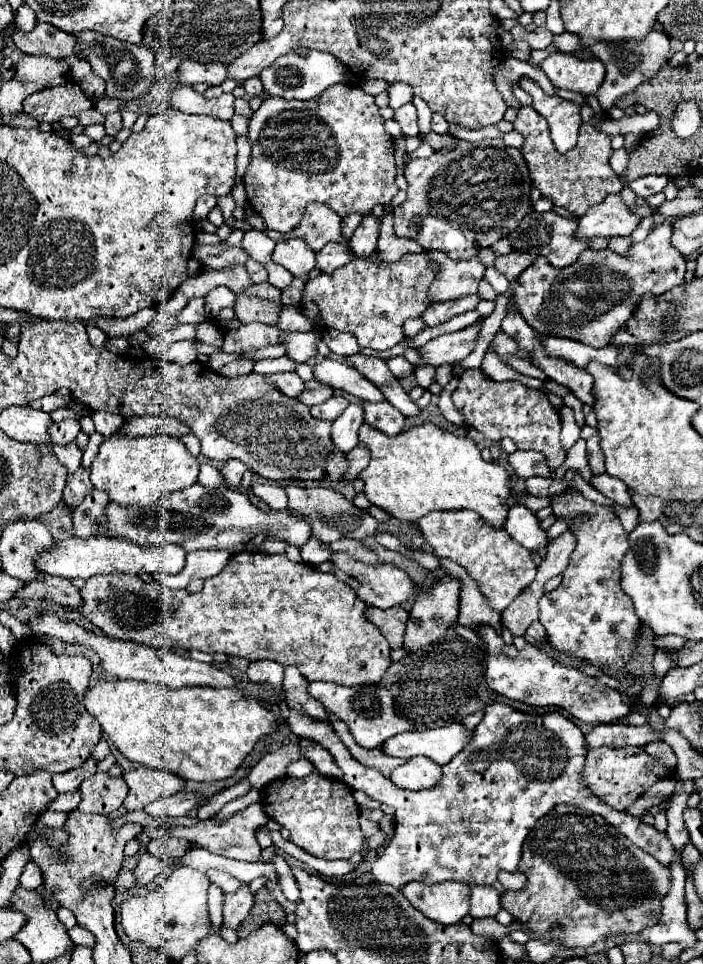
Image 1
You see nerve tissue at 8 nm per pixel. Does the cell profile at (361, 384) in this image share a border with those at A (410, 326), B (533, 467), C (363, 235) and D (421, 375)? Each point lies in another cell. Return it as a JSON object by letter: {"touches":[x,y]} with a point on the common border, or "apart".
{"A":"apart","B":"apart","C":"apart","D":"apart"}

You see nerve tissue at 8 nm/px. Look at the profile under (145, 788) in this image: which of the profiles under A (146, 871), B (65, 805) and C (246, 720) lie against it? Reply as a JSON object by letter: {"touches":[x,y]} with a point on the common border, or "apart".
{"A":"apart","B":"apart","C":{"touches":[161,770]}}

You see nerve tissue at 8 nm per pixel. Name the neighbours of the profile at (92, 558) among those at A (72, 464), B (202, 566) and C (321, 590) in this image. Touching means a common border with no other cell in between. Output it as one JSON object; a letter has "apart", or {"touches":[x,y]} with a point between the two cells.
{"A":"apart","B":{"touches":[173,573]},"C":{"touches":[112,573]}}

